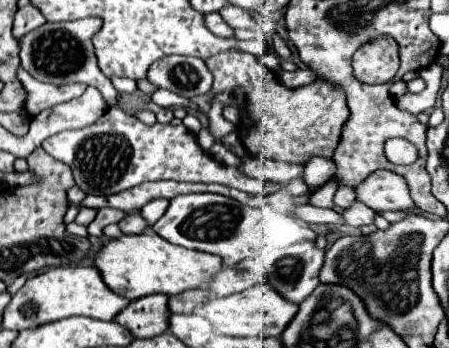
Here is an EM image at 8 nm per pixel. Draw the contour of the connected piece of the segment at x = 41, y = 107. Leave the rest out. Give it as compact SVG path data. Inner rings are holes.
M25 69L17 71L17 79L21 81L23 89L25 89L25 113L29 117L35 117L37 113L51 109L57 103L63 101L71 101L79 95L83 95L83 91L87 89L87 85L81 83L71 83L71 85L51 85L51 83L41 83L37 79L33 79Z

